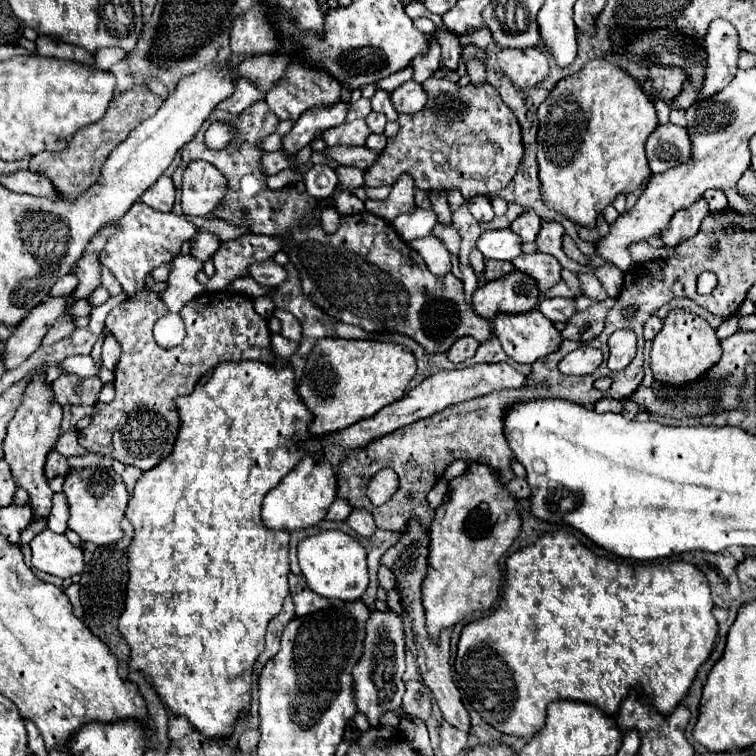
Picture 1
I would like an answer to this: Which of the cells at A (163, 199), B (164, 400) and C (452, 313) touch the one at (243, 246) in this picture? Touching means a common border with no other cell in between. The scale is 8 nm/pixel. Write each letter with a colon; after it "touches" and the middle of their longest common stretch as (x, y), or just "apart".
A: apart
B: touches (215, 291)
C: touches (268, 235)

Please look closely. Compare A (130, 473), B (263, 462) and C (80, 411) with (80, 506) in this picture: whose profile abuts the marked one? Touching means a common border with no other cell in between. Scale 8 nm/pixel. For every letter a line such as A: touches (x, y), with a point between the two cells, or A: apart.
A: touches (122, 480)
B: touches (127, 504)
C: apart

